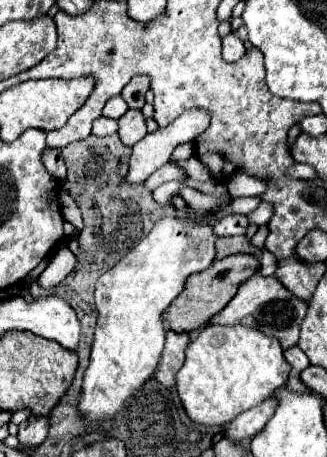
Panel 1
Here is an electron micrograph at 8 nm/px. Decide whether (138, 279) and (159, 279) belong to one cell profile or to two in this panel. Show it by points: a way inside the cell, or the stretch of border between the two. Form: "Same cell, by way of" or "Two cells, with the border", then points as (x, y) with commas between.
Same cell, by way of (148, 275)

